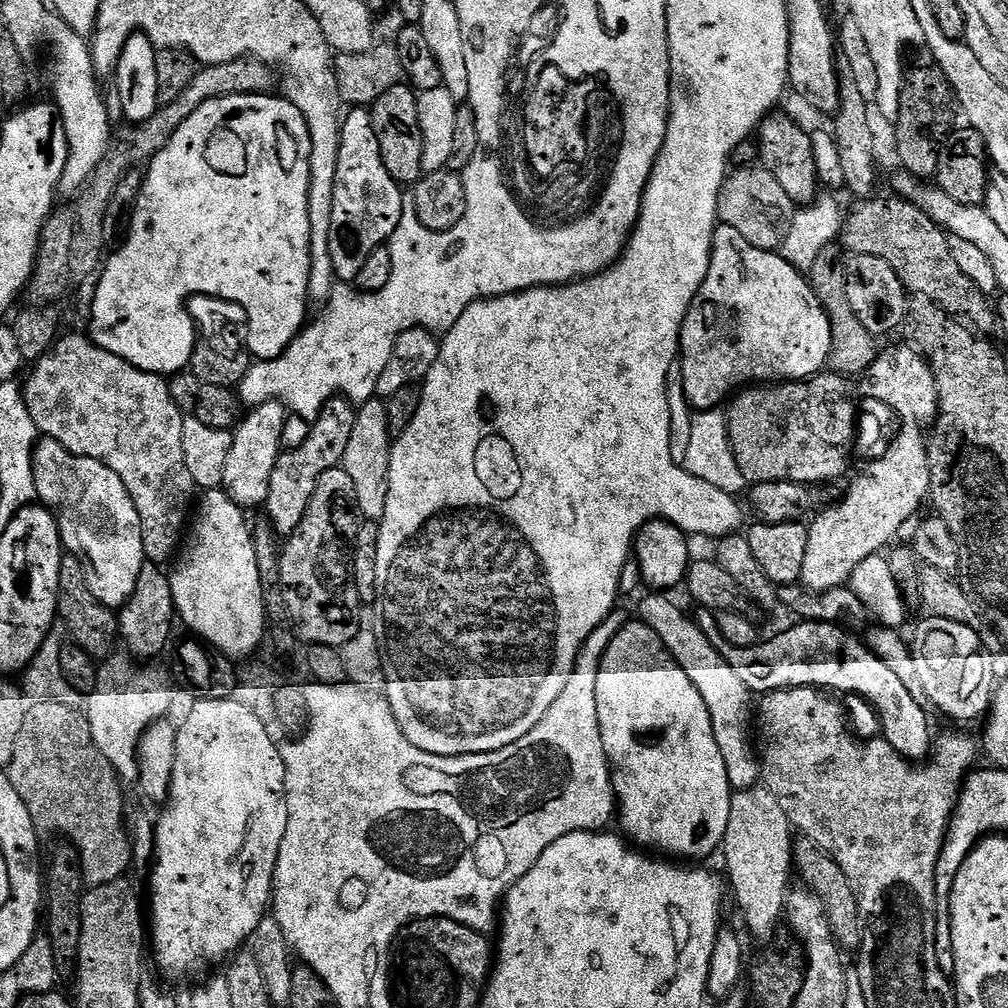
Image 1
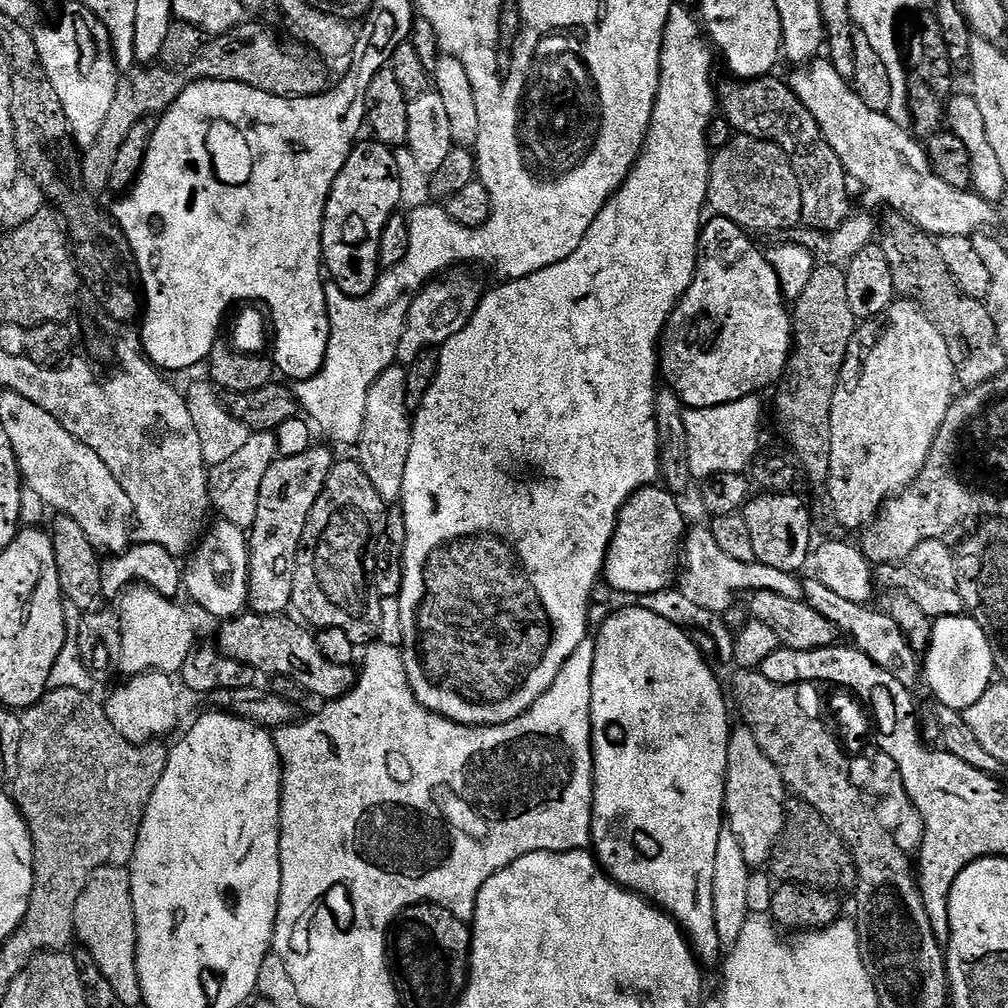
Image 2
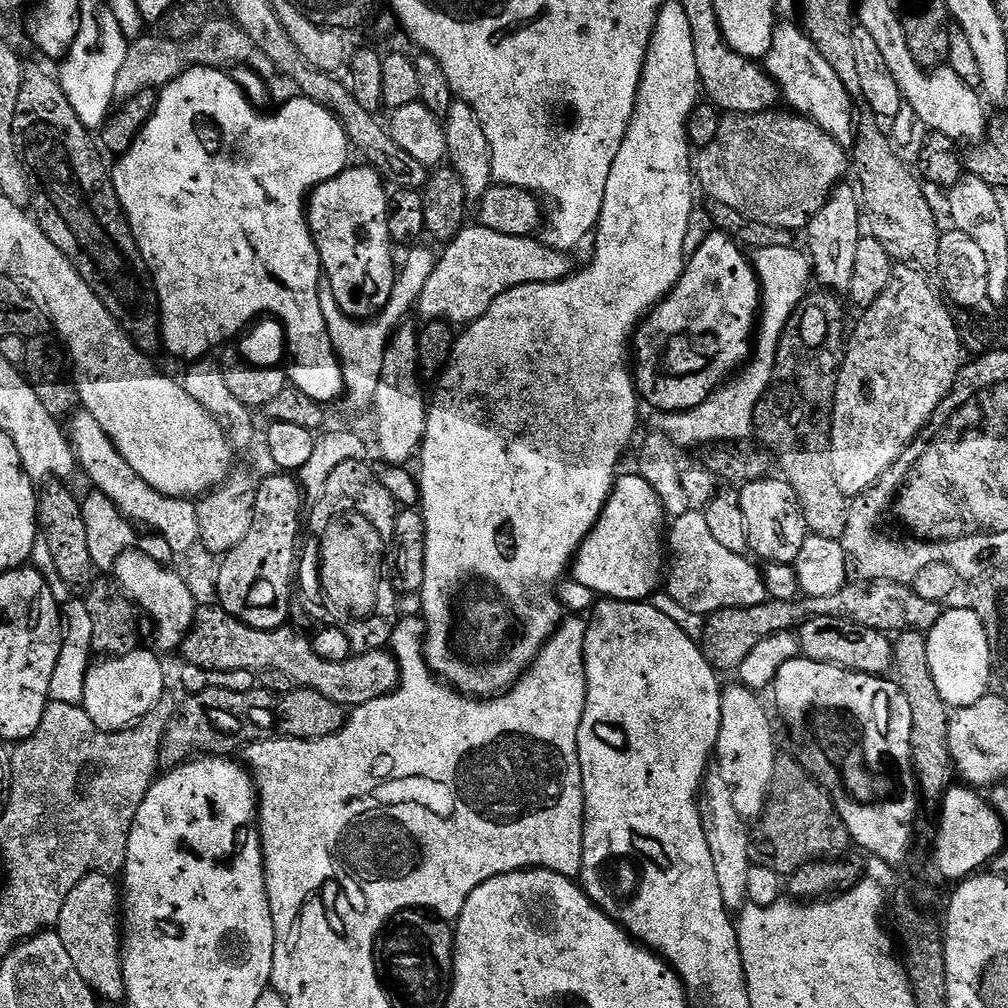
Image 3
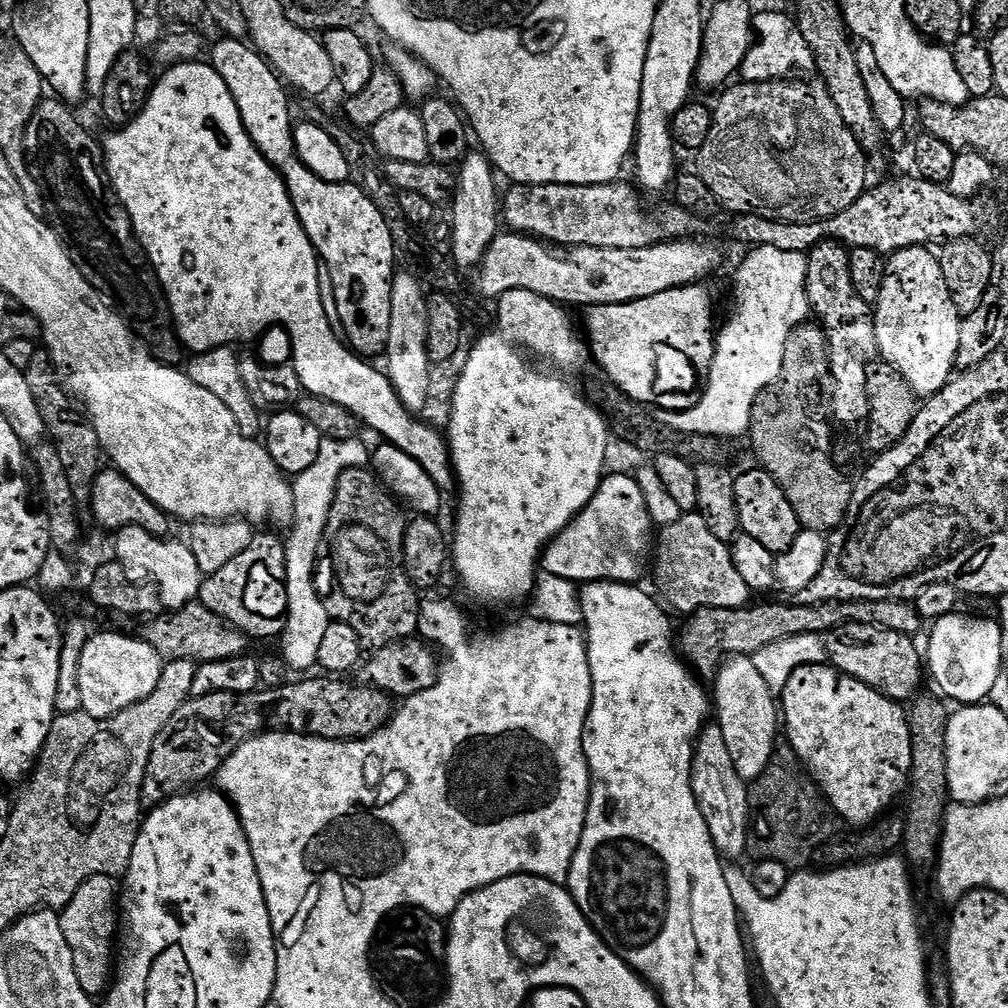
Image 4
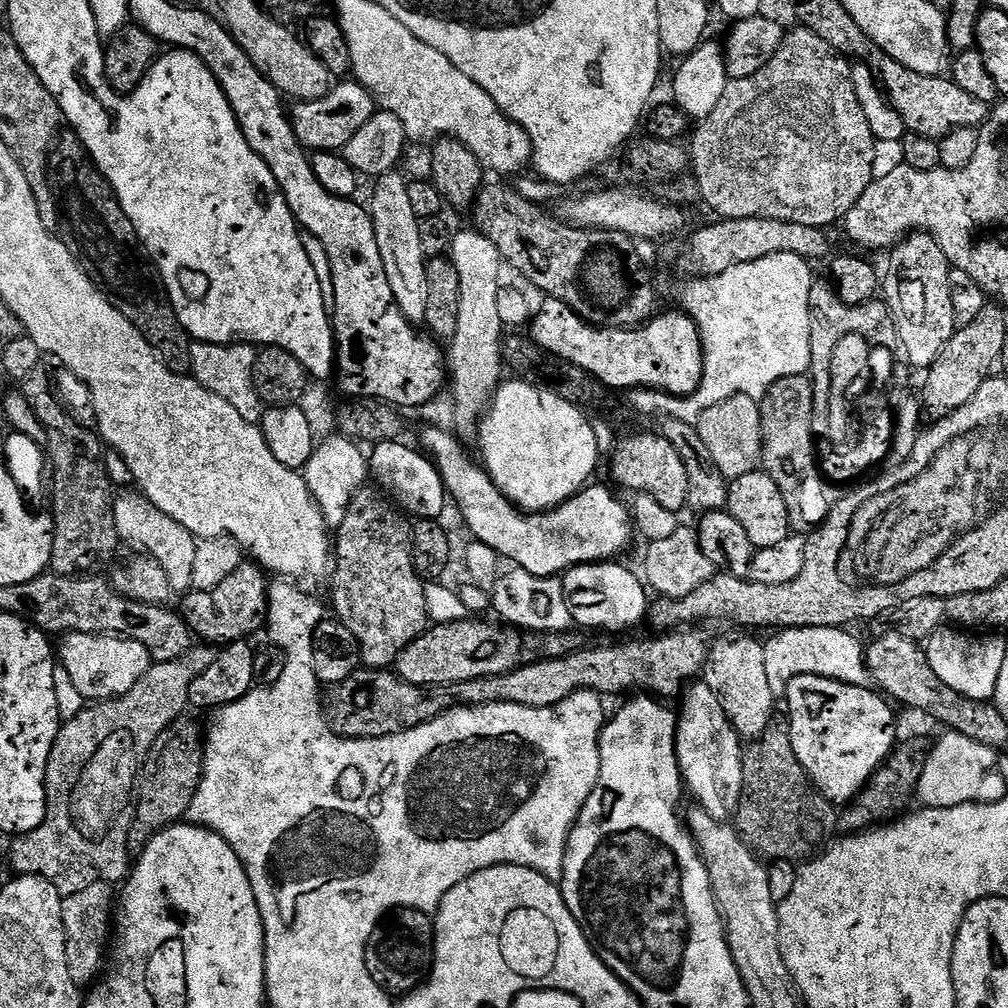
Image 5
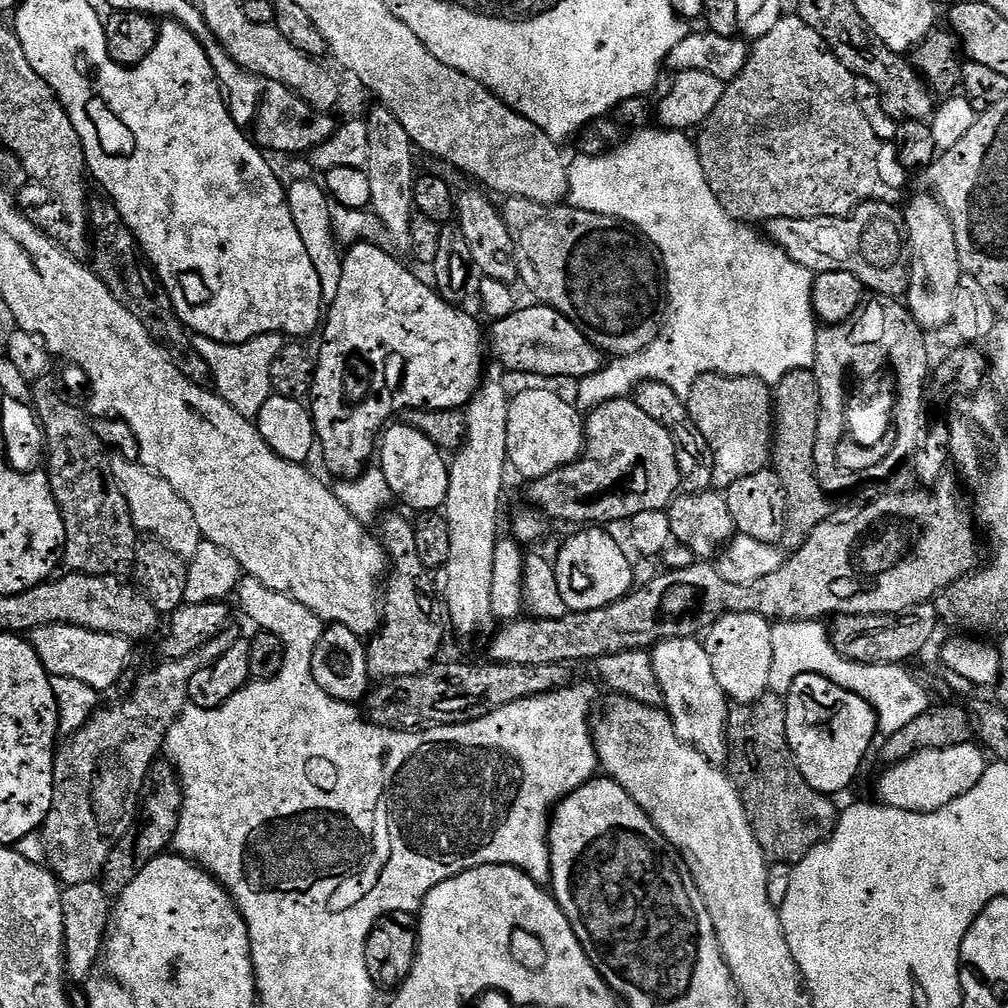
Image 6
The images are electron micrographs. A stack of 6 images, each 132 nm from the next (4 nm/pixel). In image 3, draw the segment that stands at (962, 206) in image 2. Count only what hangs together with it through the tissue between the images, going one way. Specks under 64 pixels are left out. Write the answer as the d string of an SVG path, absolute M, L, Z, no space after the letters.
M777 23L768 55L763 57L763 67L768 75L776 81L783 99L789 100L791 107L797 113L815 121L824 132L829 132L839 144L851 145L854 140L854 124L852 128L852 100L853 93L842 86L842 78L818 54L814 42L804 33L803 27L799 23L784 24Z

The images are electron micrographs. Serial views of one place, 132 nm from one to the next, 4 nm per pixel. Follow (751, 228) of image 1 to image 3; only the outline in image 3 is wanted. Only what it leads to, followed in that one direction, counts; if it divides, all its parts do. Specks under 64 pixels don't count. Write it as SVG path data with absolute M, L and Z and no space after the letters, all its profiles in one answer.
M792 110L780 111L725 115L722 126L718 126L718 138L699 153L698 184L709 192L707 195L711 199L734 206L738 214L754 218L754 222L766 222L766 226L775 228L804 230L845 179L850 156L844 153L847 152L845 145L839 144L812 119Z

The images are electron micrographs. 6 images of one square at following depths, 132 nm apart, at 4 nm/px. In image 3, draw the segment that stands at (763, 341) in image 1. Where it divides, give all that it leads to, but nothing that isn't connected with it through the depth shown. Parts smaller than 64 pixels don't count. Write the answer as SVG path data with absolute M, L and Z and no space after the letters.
M715 230L709 233L697 246L696 253L693 256L691 253L682 278L644 317L634 337L636 391L645 405L653 404L654 407L661 408L661 413L664 414L687 412L690 408L697 408L721 387L754 351L754 333L758 328L762 307L760 279L756 276L749 253L733 237Z

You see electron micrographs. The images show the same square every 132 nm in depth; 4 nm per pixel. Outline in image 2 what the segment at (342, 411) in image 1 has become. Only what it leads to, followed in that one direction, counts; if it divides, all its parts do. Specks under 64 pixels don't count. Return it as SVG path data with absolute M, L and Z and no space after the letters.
M313 446L297 456L280 456L258 490L258 518L248 536L248 602L257 616L284 616L292 608L296 555L314 502L332 472L333 449Z

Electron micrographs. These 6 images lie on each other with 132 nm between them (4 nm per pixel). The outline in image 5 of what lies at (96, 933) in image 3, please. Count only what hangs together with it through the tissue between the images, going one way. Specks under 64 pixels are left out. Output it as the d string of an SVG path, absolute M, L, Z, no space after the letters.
M94 883L64 899L63 928L66 930L66 962L70 978L81 988L91 985L101 973L106 956L105 946L112 928L113 912L114 890L106 883Z

